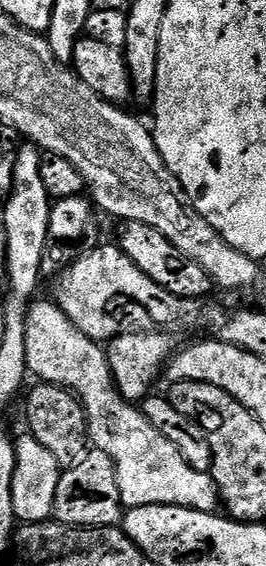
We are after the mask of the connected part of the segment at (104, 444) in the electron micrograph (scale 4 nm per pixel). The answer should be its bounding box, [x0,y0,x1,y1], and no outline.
[25,299,221,513]

